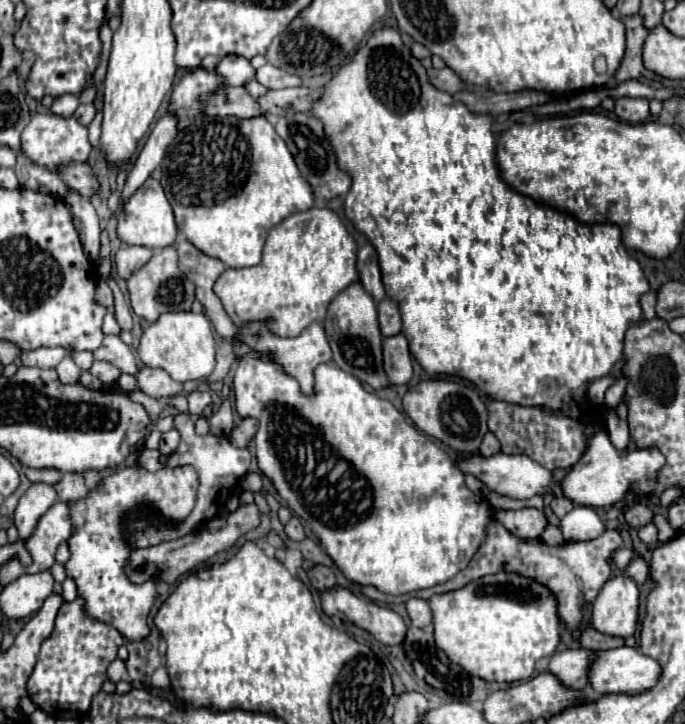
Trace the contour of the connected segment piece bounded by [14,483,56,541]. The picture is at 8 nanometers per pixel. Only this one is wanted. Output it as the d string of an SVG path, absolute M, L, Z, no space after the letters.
M34 483L22 497L20 503L16 507L16 517L14 517L14 525L20 533L20 539L26 541L38 519L56 503L56 491L52 485L48 483Z

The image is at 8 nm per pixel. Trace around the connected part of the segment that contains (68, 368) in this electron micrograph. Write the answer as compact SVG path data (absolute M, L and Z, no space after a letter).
M64 357L64 361L60 361L56 371L62 383L76 383L80 379L80 367L70 357Z

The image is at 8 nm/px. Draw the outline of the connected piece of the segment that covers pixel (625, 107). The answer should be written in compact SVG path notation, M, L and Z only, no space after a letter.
M618 97L614 113L628 123L642 123L650 119L648 99L632 99L632 97Z

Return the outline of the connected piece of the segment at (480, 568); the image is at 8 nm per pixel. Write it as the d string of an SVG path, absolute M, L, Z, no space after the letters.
M492 519L486 525L486 539L484 543L478 547L478 551L474 553L472 561L468 563L468 567L464 571L460 571L456 577L452 577L450 581L430 587L430 589L422 589L422 591L414 591L414 593L406 593L406 595L388 595L388 593L380 593L376 587L366 585L360 587L360 591L376 601L376 603L384 603L384 605L394 605L394 603L406 603L410 597L418 597L418 599L430 599L434 593L448 593L448 591L456 591L462 589L464 585L468 585L470 581L476 581L484 575L492 575L498 571L508 571L508 573L518 573L522 577L534 579L540 585L548 587L552 591L552 595L556 597L558 603L558 617L560 617L560 625L570 629L570 631L578 631L578 641L582 647L586 649L594 649L594 651L606 651L606 649L614 649L614 647L622 647L624 645L624 637L612 637L612 635L604 635L600 631L596 631L592 625L584 625L582 619L582 609L584 607L592 607L598 591L602 589L602 585L610 579L612 575L612 553L622 547L622 537L618 531L604 531L598 539L592 541L568 541L562 545L546 545L542 539L520 539L512 533L508 533L508 529L504 529L504 525L500 525L500 521Z

